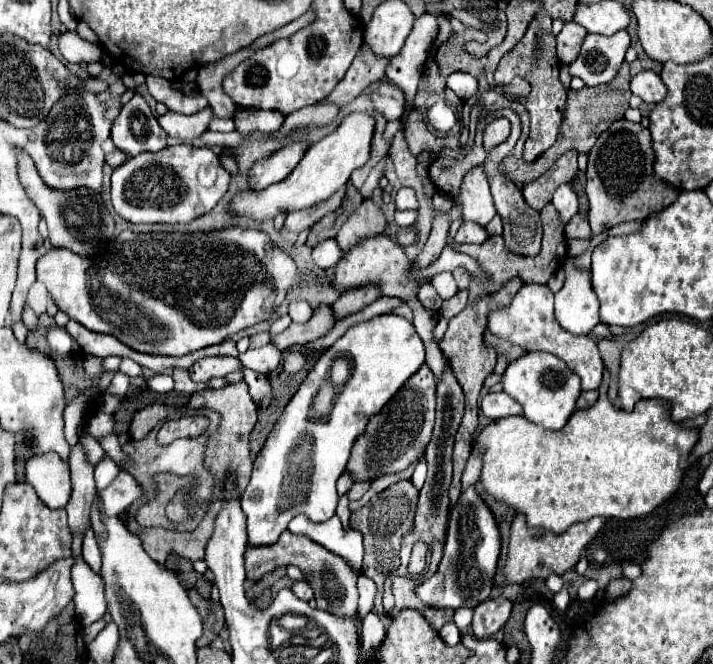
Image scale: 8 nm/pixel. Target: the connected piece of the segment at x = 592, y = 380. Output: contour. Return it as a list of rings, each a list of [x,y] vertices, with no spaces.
[[[523,284],[509,308],[491,312],[489,330],[501,340],[509,340],[521,346],[525,352],[543,350],[559,356],[573,372],[579,374],[583,390],[599,390],[603,380],[603,360],[597,350],[597,344],[589,336],[573,336],[557,326],[553,318],[553,292],[543,284]]]

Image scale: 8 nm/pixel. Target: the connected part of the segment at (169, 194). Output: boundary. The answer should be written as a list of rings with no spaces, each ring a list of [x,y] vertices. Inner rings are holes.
[[[177,144],[163,152],[141,152],[135,158],[127,158],[125,164],[111,174],[111,204],[115,212],[135,224],[177,224],[191,222],[201,214],[207,214],[227,192],[227,170],[219,164],[217,154],[207,146]],[[155,168],[173,168],[161,182],[151,180]]]

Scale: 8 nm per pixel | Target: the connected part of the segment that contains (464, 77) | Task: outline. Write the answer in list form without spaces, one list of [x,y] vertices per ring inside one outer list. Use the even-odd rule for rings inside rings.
[[[453,72],[447,80],[447,86],[461,98],[461,100],[469,100],[473,96],[479,94],[479,86],[477,80],[465,72]]]

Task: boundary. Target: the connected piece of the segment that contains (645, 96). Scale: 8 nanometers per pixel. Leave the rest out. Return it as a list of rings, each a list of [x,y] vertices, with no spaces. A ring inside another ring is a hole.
[[[641,70],[635,78],[631,78],[631,92],[639,96],[643,102],[655,104],[665,98],[667,88],[659,74],[655,74],[653,70]]]

